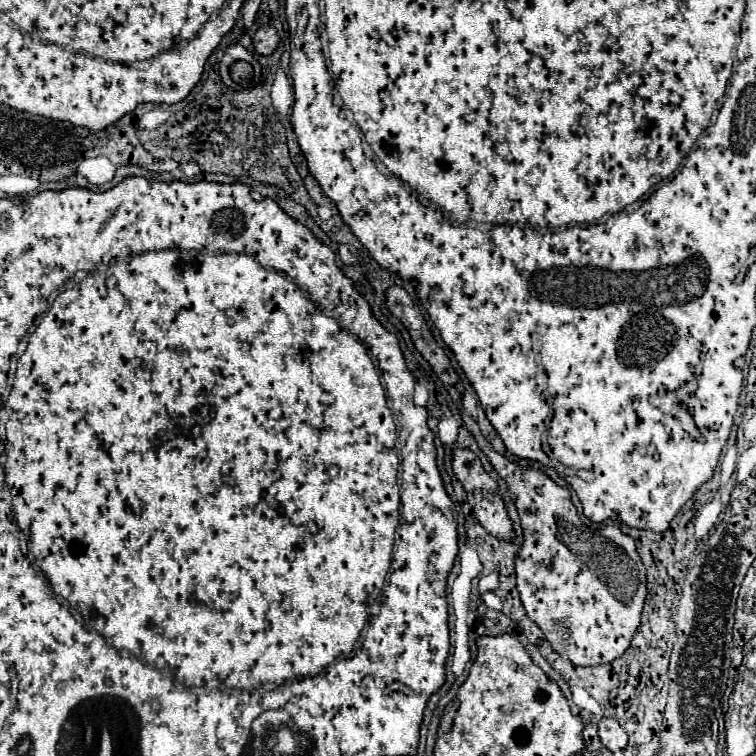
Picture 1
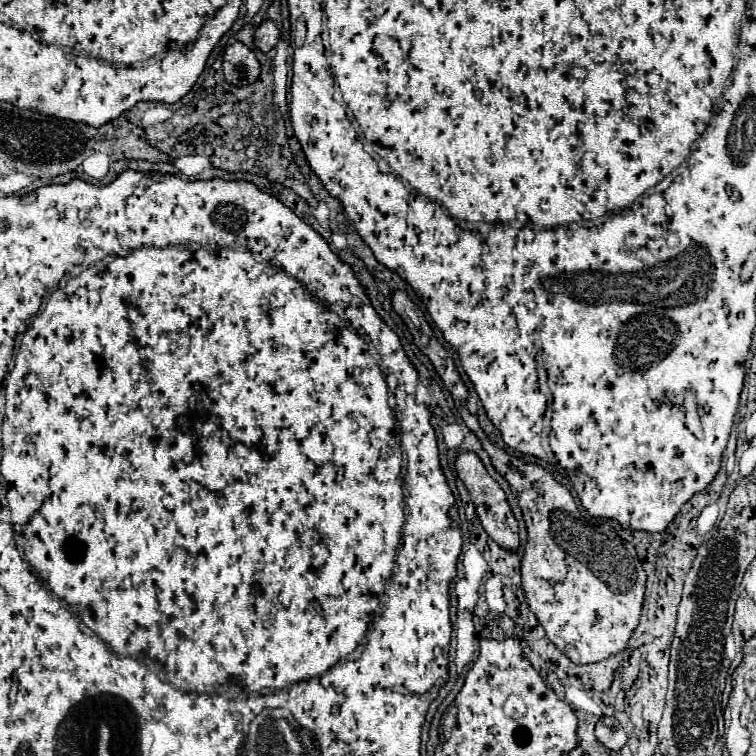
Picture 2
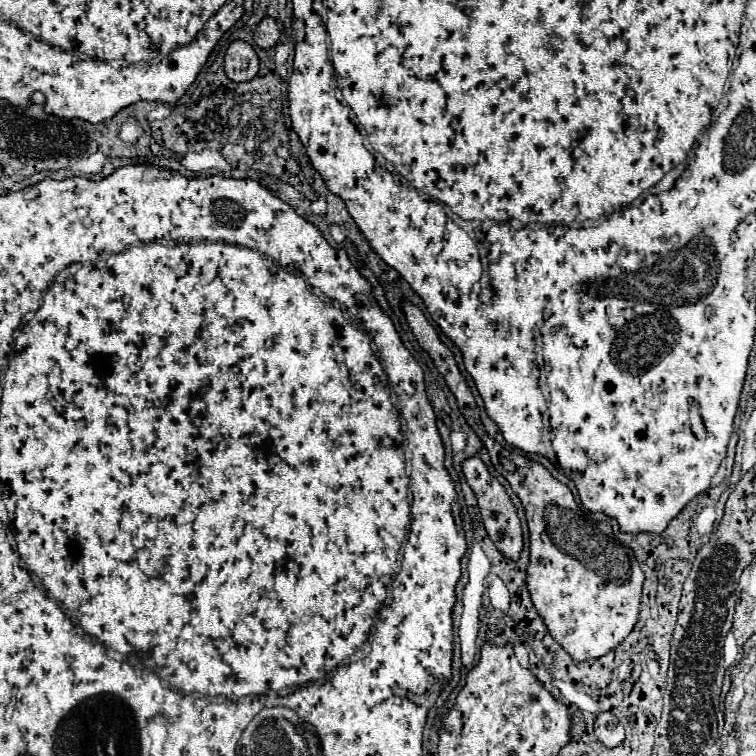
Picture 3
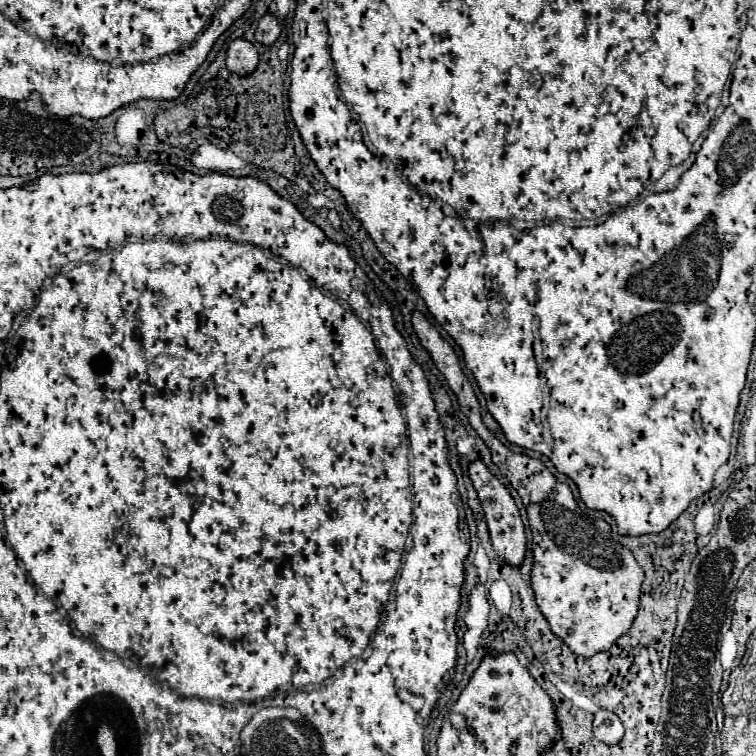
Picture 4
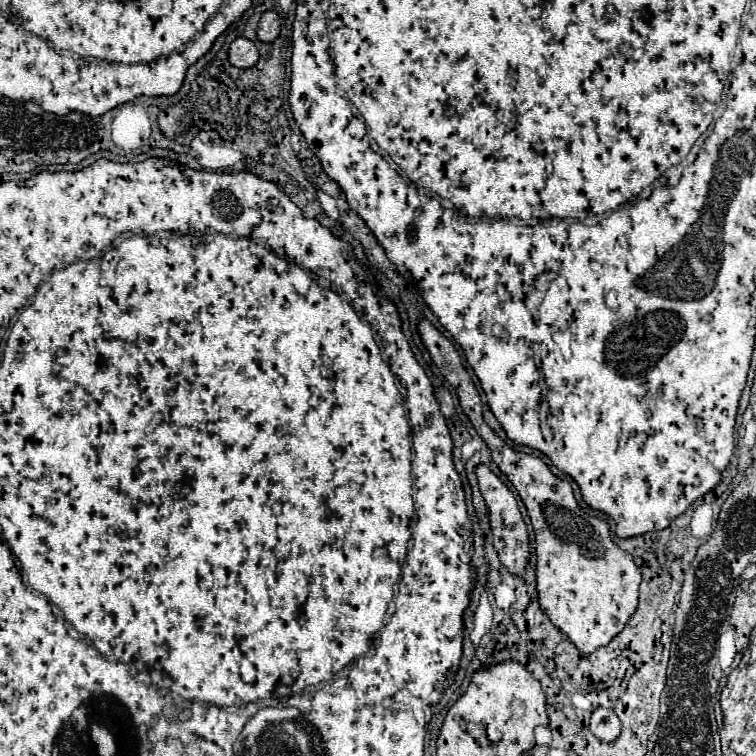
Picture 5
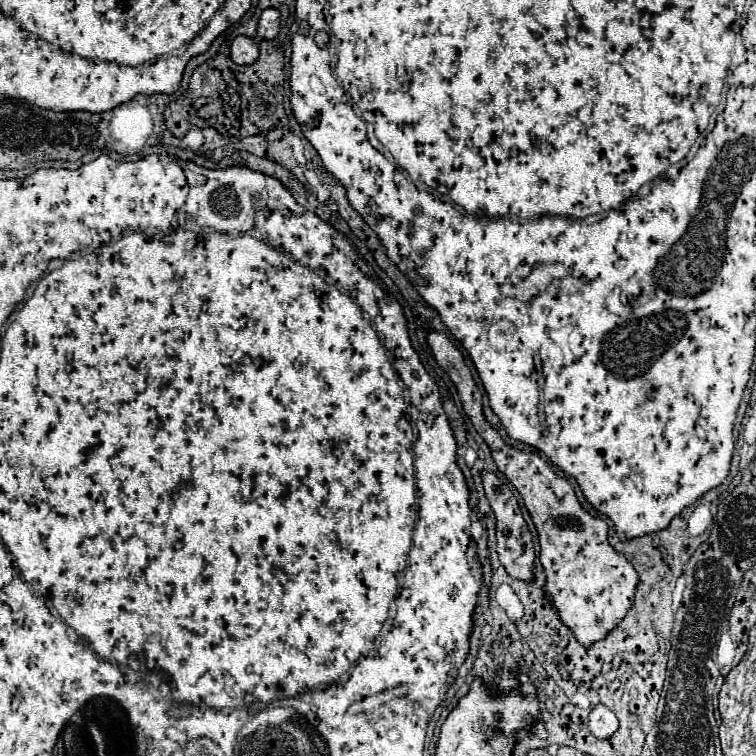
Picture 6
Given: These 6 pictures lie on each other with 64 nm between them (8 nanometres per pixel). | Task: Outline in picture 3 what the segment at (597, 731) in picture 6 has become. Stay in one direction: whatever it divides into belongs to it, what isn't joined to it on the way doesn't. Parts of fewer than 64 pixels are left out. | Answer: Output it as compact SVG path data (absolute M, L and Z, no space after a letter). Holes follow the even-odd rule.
M600 712L594 722L594 734L604 746L614 748L624 740L624 726L618 722L614 714Z

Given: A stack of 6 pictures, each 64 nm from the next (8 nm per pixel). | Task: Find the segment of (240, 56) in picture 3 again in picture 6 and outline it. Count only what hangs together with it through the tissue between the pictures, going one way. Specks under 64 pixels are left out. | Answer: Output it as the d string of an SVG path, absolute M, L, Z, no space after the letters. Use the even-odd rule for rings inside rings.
M236 36L230 44L230 56L236 64L254 64L258 60L258 46L248 36Z

